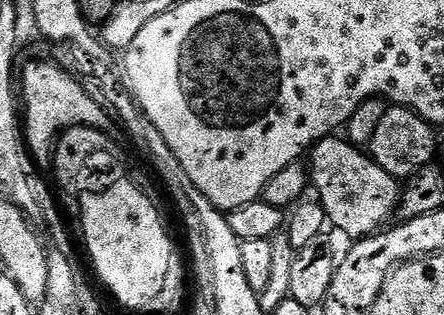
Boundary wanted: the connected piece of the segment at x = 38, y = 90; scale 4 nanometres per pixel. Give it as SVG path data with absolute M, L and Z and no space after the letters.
M50 61L28 62L22 69L21 107L25 112L25 142L36 168L52 166L55 141L71 127L95 127L106 135L116 134L116 120L90 99L80 80Z

